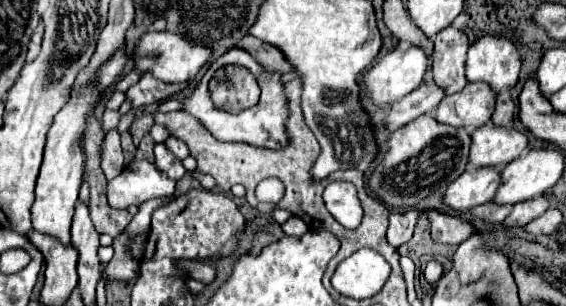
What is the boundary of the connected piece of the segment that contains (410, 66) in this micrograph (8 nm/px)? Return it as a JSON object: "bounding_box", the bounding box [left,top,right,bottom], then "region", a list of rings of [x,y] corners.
{"bounding_box":[363,42,427,106],"region":[[[399,42],[395,50],[391,50],[387,56],[383,56],[369,72],[363,76],[363,84],[367,88],[367,94],[373,104],[377,106],[391,106],[393,102],[405,98],[405,94],[411,94],[423,80],[427,68],[427,58],[423,50],[417,50],[417,46],[409,46],[407,42]]]}

